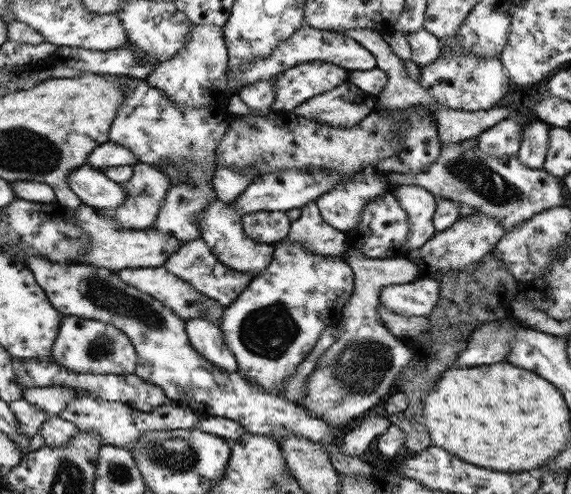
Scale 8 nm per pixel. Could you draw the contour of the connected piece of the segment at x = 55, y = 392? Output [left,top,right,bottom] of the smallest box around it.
[22,386,75,415]

